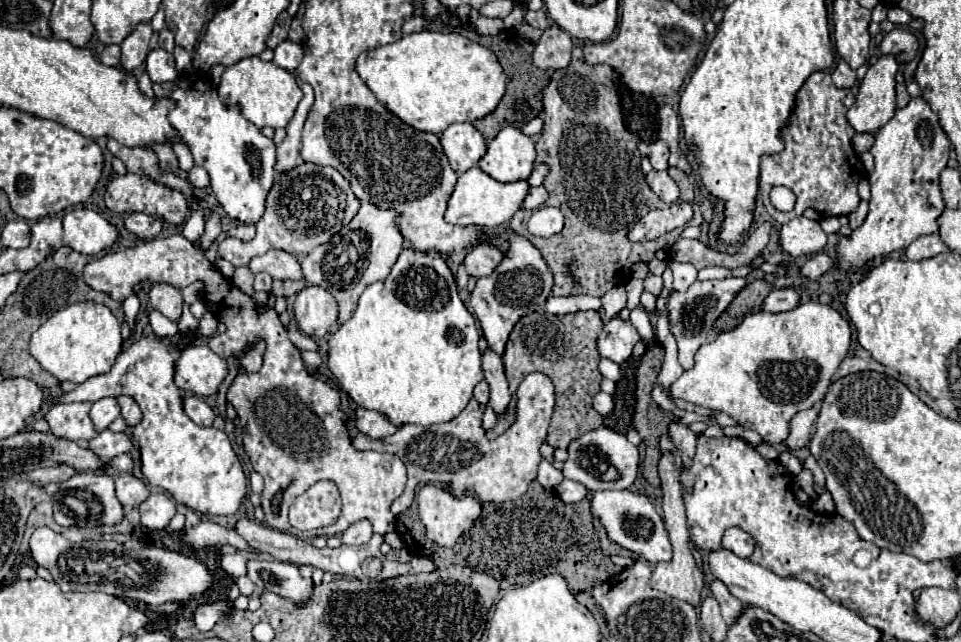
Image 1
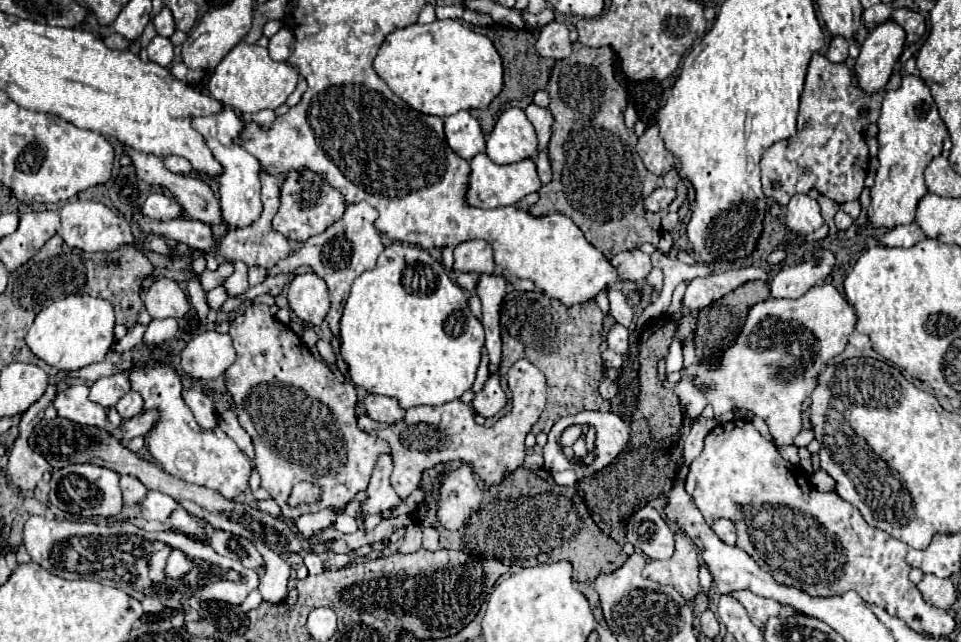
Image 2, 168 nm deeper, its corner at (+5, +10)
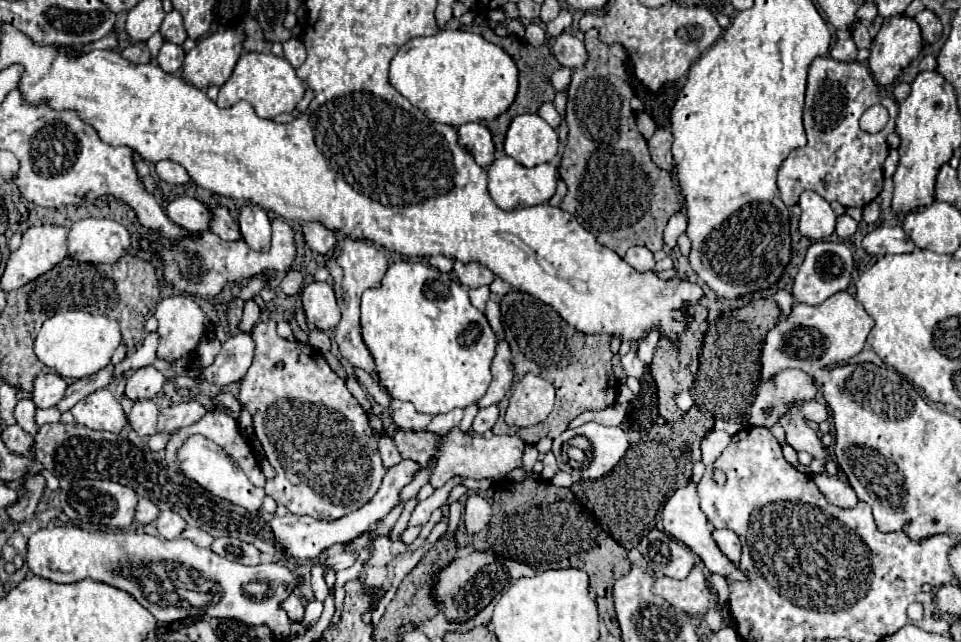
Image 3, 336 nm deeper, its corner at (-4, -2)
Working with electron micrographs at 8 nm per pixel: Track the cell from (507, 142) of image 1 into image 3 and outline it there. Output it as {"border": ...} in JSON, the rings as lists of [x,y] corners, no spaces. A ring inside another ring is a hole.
{"border":[[[518,115],[506,133],[504,153],[522,167],[552,163],[558,153],[558,135],[538,115]]]}

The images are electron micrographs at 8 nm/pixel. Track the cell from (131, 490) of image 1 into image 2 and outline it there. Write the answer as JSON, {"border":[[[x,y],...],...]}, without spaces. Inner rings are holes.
{"border":[[[121,475],[121,489],[123,489],[125,505],[139,505],[147,495],[147,487],[131,475]]]}

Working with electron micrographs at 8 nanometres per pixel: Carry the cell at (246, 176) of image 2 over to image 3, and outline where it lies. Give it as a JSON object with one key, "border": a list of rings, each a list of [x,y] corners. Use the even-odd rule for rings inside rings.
{"border":[[[242,205],[238,215],[238,225],[242,231],[242,239],[256,251],[270,249],[270,217],[262,207]]]}

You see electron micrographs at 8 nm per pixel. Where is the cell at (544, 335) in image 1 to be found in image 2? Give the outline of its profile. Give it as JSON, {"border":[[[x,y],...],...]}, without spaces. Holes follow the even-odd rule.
{"border":[[[509,291],[501,303],[503,354],[498,370],[500,384],[508,402],[494,417],[486,418],[485,425],[491,427],[511,410],[512,395],[507,384],[507,373],[517,359],[531,361],[547,377],[547,405],[539,421],[533,425],[533,433],[547,433],[553,427],[553,423],[565,415],[573,415],[585,409],[599,409],[603,403],[603,397],[599,395],[599,383],[605,375],[599,349],[601,329],[603,313],[595,301],[565,307],[557,299],[549,299],[539,291]]]}

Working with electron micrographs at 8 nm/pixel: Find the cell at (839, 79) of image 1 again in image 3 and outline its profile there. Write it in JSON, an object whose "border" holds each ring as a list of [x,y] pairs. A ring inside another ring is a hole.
{"border":[[[850,37],[838,39],[836,45],[834,45],[834,49],[830,51],[832,59],[844,61],[844,63],[854,63],[856,61],[856,53],[858,53],[858,49],[856,49],[856,45],[854,45],[854,41]]]}

